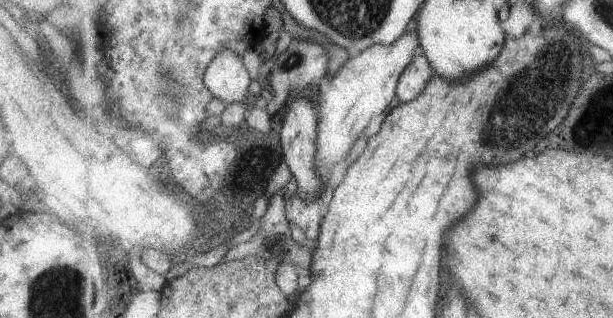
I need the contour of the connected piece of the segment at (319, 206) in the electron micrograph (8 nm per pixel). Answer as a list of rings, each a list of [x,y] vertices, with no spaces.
[[[330,188],[330,192],[325,191],[319,199],[307,201],[305,197],[301,197],[301,193],[295,191],[286,199],[286,212],[289,221],[294,225],[299,223],[305,229],[308,242],[312,244],[321,237],[321,229],[332,200],[331,195],[332,189]]]

